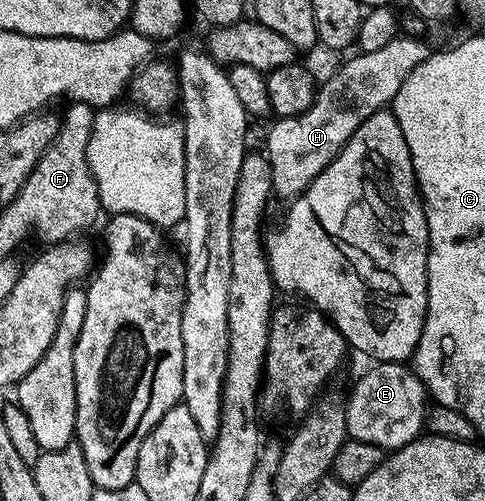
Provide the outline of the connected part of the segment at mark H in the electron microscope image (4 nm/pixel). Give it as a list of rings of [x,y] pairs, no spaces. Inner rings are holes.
[[[397,37],[385,45],[382,49],[377,49],[377,53],[355,53],[355,56],[328,81],[320,86],[317,91],[315,104],[301,115],[294,115],[289,119],[276,118],[275,124],[271,127],[271,132],[267,135],[267,152],[265,158],[271,167],[271,185],[276,196],[279,195],[286,201],[294,201],[300,195],[305,194],[311,187],[315,179],[319,178],[329,164],[343,152],[343,146],[357,133],[357,129],[363,123],[368,122],[371,116],[378,111],[390,108],[394,104],[397,93],[401,85],[421,65],[428,57],[429,50],[419,37]]]

